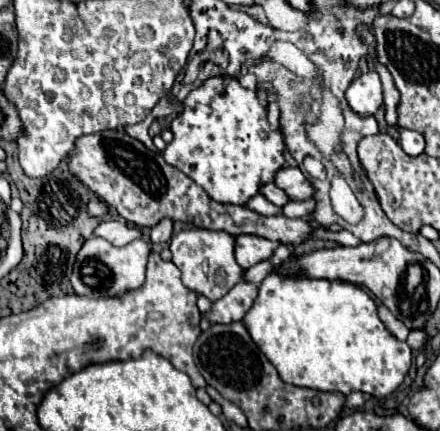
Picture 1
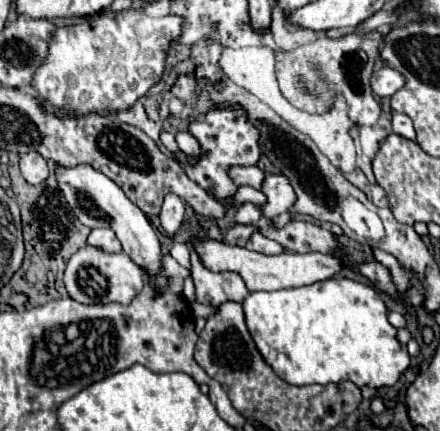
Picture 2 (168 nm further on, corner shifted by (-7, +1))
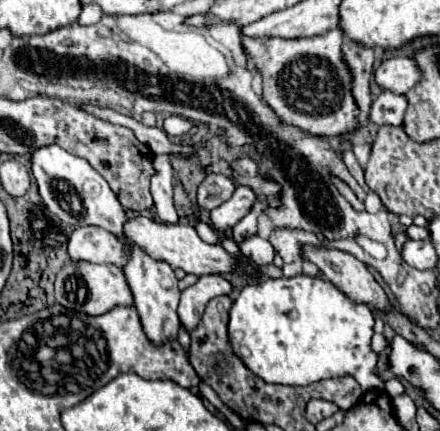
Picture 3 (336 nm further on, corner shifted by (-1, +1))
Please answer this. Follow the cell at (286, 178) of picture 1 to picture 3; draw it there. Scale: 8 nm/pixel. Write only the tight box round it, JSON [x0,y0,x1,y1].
[209,187,255,233]

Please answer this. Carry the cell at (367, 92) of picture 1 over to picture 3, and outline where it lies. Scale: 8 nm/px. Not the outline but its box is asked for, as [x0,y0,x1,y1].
[375,57,421,93]

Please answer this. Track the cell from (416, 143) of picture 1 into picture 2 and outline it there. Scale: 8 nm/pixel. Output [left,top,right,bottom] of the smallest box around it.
[393,111,415,141]

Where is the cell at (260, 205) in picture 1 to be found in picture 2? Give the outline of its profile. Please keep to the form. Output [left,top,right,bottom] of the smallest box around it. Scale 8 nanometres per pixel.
[235,203,263,225]

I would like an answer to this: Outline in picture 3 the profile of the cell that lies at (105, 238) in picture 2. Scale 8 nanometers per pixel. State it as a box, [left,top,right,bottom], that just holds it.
[67,227,129,267]

